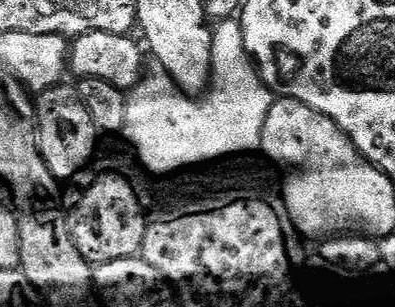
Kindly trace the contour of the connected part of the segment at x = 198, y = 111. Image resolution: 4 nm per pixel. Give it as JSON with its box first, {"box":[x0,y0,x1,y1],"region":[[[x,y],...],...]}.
{"box":[124,18,272,173],"region":[[[227,18],[221,21],[213,29],[213,34],[212,70],[204,94],[191,98],[178,87],[173,77],[162,70],[156,71],[155,76],[143,75],[129,93],[126,101],[128,118],[124,132],[125,135],[130,135],[130,144],[134,147],[139,162],[150,172],[181,173],[211,162],[225,161],[226,152],[233,152],[232,156],[238,158],[243,154],[257,153],[262,147],[262,127],[272,103],[271,89],[259,76],[258,69],[244,46],[242,26],[237,19]]]}

